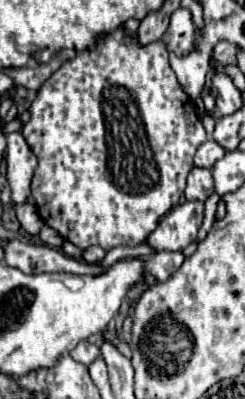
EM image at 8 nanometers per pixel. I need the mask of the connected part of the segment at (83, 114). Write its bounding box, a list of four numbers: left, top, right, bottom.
[22,27,208,251]

